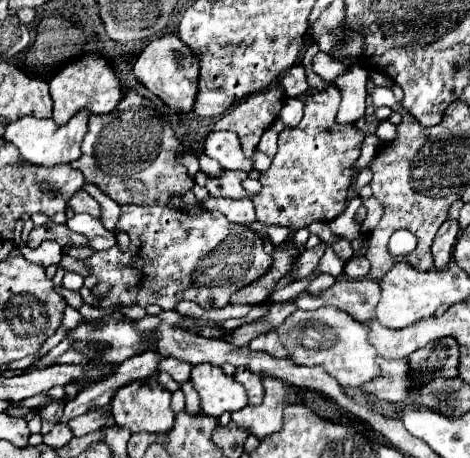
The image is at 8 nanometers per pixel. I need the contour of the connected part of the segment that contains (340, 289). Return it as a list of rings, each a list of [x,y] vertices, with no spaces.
[[[338,280],[334,286],[310,294],[308,290],[300,292],[294,302],[300,310],[314,310],[322,306],[334,306],[348,312],[354,320],[366,322],[374,318],[374,308],[380,300],[380,286],[376,280]]]

